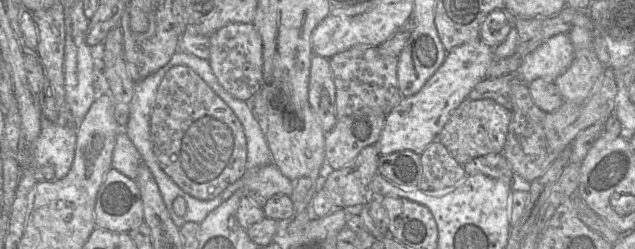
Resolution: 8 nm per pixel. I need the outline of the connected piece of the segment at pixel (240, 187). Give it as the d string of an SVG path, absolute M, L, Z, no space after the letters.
M269 164L258 169L248 169L245 174L230 184L219 196L223 202L228 200L236 191L256 191L266 200L277 194L291 196L293 182L285 177L274 165Z

